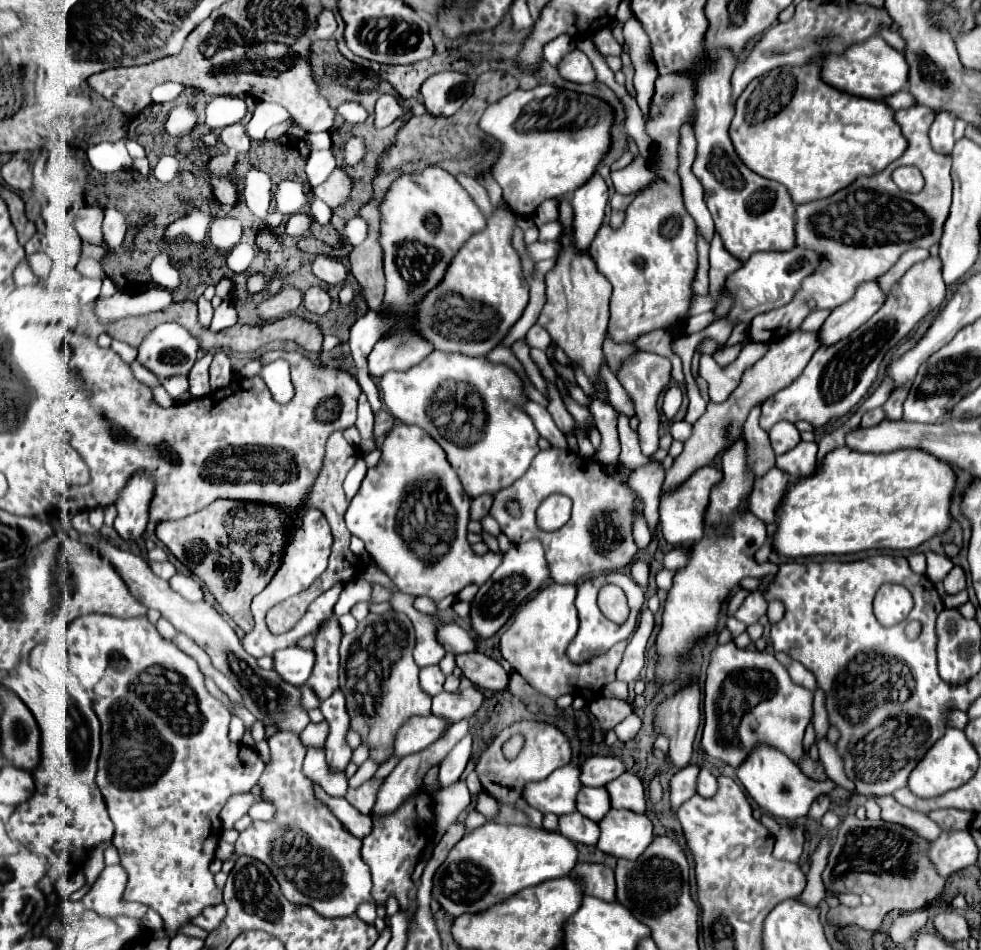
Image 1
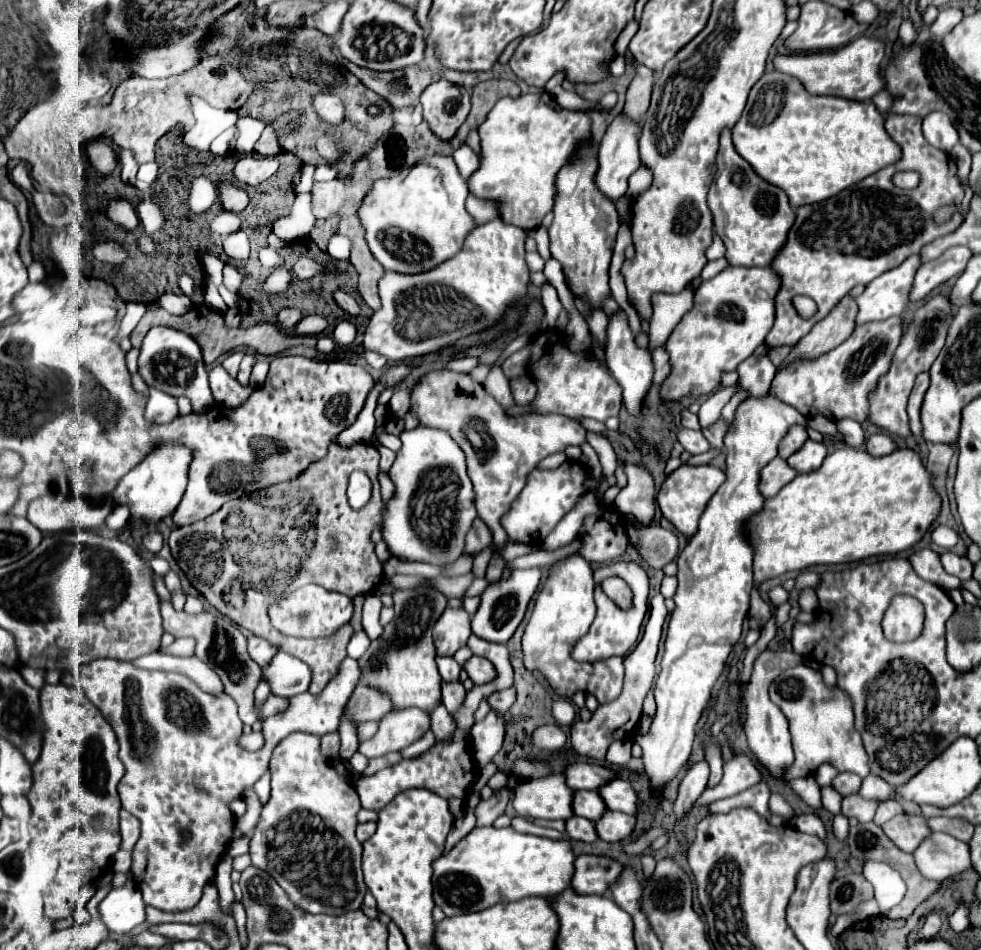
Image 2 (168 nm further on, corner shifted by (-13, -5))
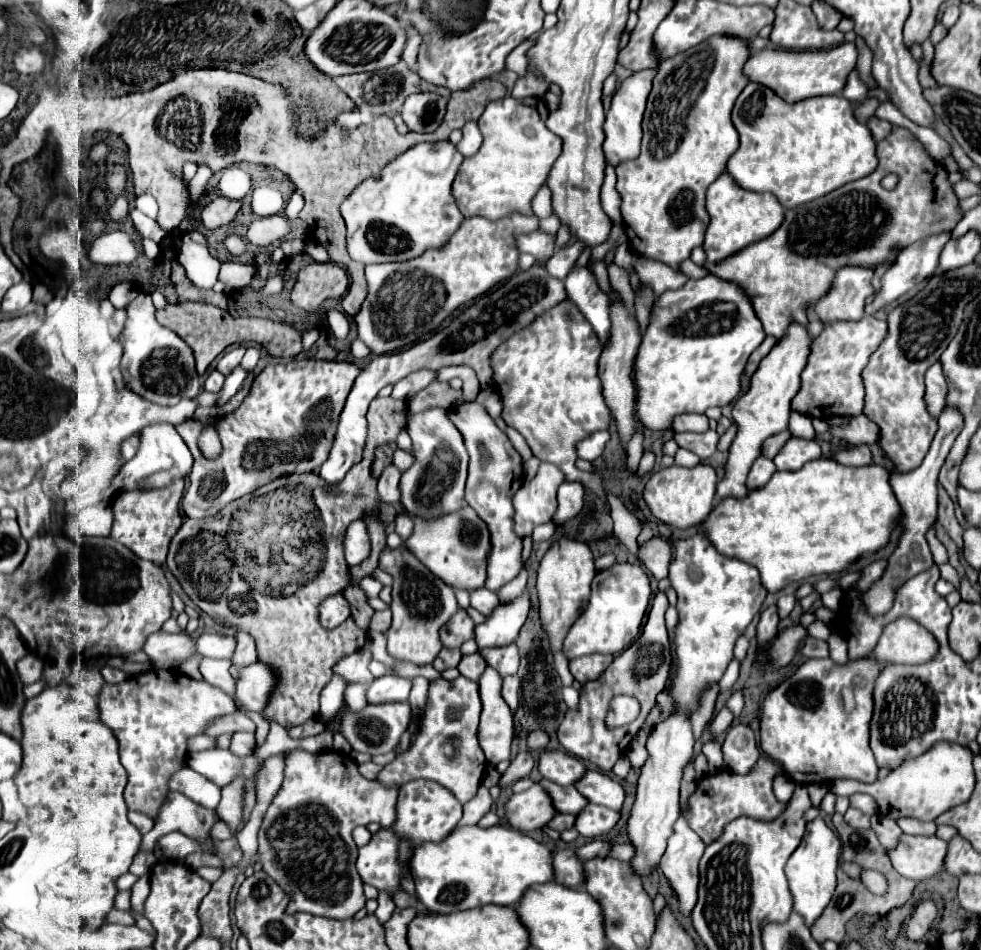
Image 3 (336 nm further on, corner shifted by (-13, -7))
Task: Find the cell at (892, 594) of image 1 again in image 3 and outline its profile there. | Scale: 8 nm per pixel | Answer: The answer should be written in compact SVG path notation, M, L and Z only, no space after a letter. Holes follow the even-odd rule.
M904 617L900 621L890 623L876 649L870 657L848 661L846 665L838 665L832 659L808 659L798 671L788 677L784 683L780 683L774 691L770 691L764 698L762 715L760 718L760 747L768 757L778 761L784 769L784 773L794 779L796 783L828 783L836 779L856 779L862 783L872 783L876 779L878 767L872 755L872 749L868 745L870 737L870 717L874 711L872 705L872 693L874 693L874 681L878 679L878 673L886 665L924 665L926 661L932 661L938 653L938 641L930 631L926 631L920 623ZM852 687L856 705L852 711L844 711L842 703L842 689Z

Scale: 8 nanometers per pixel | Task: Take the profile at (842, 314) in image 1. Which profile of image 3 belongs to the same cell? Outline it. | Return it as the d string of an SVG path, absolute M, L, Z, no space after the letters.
M950 233L934 235L926 241L916 241L914 245L908 245L902 249L902 253L896 257L894 265L886 271L882 277L882 291L872 297L872 301L866 305L866 313L874 315L884 305L896 301L900 295L904 295L914 285L922 283L926 277L930 277L938 269L938 259L942 253L942 247L950 241Z

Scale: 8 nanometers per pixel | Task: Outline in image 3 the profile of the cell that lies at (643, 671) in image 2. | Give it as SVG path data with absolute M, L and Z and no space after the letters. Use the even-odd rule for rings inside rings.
M660 591L654 597L652 609L648 613L646 625L642 629L642 635L638 637L638 641L634 641L622 655L614 657L612 665L606 669L606 673L602 673L602 677L598 677L596 681L588 681L582 685L582 693L580 693L580 703L576 709L568 709L564 721L558 727L558 741L562 743L562 747L600 767L602 771L612 771L614 763L624 755L628 743L634 739L634 735L642 729L646 717L650 715L654 703L656 703L656 695L668 687L670 677L672 677L672 655L670 655L670 637L664 625L664 613L668 609L668 599L666 595ZM618 693L624 695L632 695L640 701L642 705L642 713L640 717L626 725L626 727L616 727L616 729L606 729L604 725L604 717L608 713L608 705L610 699Z

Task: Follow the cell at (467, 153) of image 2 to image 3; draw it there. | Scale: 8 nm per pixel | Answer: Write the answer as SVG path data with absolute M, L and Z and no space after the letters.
M468 121L468 123L462 127L462 133L464 133L464 139L458 143L458 151L460 151L464 157L470 157L474 151L480 149L480 145L482 145L482 133L480 133L476 121Z

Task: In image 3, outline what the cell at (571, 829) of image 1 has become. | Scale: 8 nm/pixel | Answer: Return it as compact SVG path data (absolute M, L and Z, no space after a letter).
M556 813L550 821L548 821L548 825L546 827L550 827L550 829L556 829L556 831L564 831L564 829L570 829L570 827L574 827L574 815L564 815L564 813Z

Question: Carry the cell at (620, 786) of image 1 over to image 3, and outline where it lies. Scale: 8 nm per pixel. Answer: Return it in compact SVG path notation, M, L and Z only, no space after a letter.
M588 769L586 777L582 777L582 781L578 781L578 785L574 785L586 799L588 803L596 803L614 811L622 809L624 803L624 789L620 783L612 781L608 775Z

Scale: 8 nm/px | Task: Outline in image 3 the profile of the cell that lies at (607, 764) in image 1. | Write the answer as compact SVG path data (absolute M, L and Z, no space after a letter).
M546 749L540 755L538 771L542 777L546 777L558 785L572 785L574 781L578 781L584 775L586 767L582 765L582 761L578 761L576 757L570 757L564 751Z

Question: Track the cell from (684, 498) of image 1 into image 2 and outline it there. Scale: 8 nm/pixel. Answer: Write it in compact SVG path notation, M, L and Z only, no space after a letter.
M682 465L676 471L672 471L666 481L662 483L660 491L658 491L658 507L662 511L662 515L676 527L678 533L692 537L698 531L698 519L704 513L708 501L712 499L712 495L718 491L718 487L726 481L724 471L712 467L712 465L698 465L698 467L690 467L690 465Z

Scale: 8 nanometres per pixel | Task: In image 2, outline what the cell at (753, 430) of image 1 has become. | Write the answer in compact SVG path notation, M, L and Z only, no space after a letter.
M752 355L750 359L742 361L736 371L740 375L738 383L742 389L748 389L750 393L754 393L758 397L766 397L770 393L770 383L776 375L776 367L772 365L772 361L766 355L762 355L762 357Z

